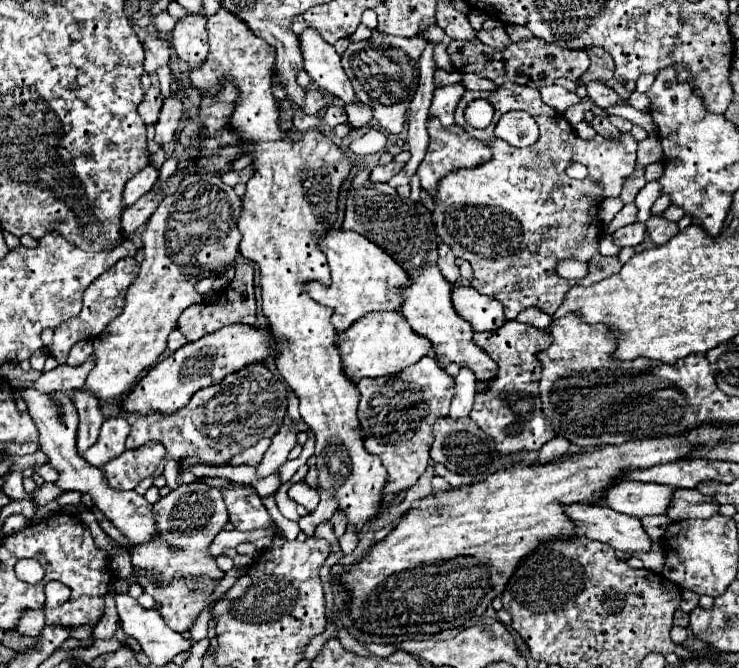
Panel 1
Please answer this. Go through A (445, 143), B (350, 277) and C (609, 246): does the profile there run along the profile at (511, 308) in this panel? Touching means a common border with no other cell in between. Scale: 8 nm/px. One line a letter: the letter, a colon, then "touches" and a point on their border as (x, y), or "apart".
A: touches (473, 166)
B: apart
C: touches (599, 249)

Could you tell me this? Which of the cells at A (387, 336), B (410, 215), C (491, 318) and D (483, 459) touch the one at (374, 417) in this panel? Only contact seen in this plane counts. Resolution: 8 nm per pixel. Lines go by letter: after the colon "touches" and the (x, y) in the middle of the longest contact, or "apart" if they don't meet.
A: touches (395, 372)
B: touches (437, 362)
C: apart
D: touches (432, 436)

